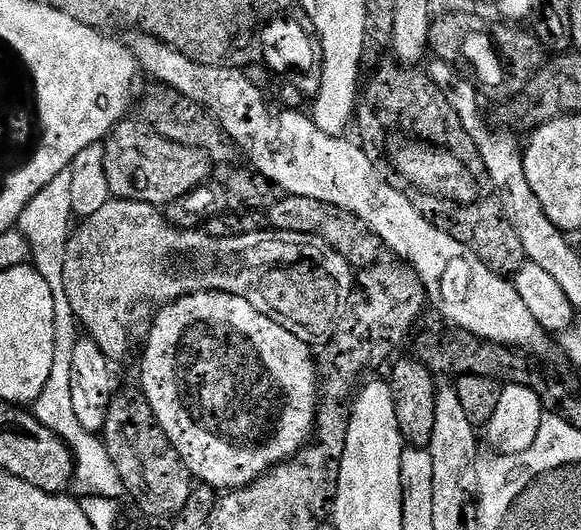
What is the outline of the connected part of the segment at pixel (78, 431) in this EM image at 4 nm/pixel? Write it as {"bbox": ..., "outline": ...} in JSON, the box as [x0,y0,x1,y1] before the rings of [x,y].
{"bbox":[17,172,126,501],"outline":[[[69,172],[56,176],[52,184],[48,184],[24,208],[20,216],[17,229],[30,245],[30,257],[34,269],[44,276],[48,288],[52,288],[52,300],[55,305],[55,319],[53,332],[55,343],[52,354],[52,370],[49,373],[45,390],[32,406],[32,412],[45,427],[56,432],[65,443],[68,443],[74,454],[74,476],[71,482],[71,493],[79,499],[88,496],[100,496],[102,499],[114,501],[125,497],[126,485],[119,476],[114,458],[108,455],[106,443],[99,435],[87,430],[77,415],[72,403],[72,361],[73,349],[76,348],[80,337],[80,327],[75,313],[68,301],[68,294],[64,291],[64,252],[72,233],[72,176]]]}

